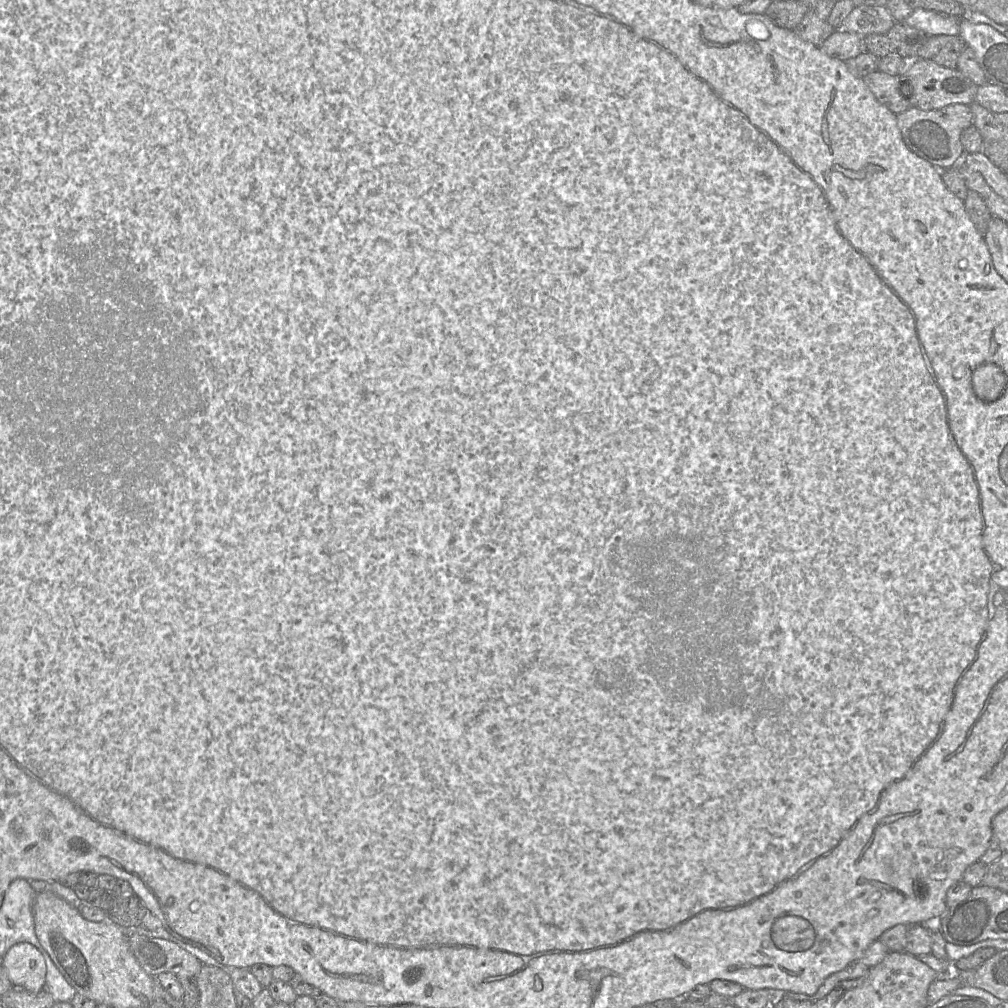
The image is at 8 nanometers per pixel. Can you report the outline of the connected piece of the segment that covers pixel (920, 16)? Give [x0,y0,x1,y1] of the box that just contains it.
[903,8,962,36]

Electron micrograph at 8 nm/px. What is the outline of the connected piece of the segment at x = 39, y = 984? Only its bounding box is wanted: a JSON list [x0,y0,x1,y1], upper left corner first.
[2,943,47,993]

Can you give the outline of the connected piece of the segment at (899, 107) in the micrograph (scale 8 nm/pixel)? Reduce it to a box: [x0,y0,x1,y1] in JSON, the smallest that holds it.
[862,70,911,115]

